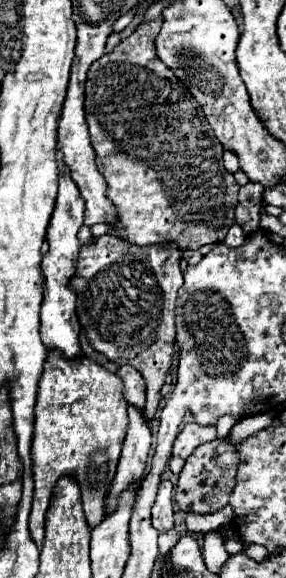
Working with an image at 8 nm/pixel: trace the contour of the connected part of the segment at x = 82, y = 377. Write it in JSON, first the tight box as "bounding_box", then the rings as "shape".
{"bounding_box":[29,353,127,547],"shape":[[[49,353],[39,383],[31,447],[35,495],[29,515],[29,531],[35,545],[43,547],[43,525],[51,493],[61,477],[73,477],[77,481],[87,525],[95,527],[103,519],[107,493],[115,477],[125,439],[127,401],[121,395],[123,383],[119,377],[85,357],[83,361],[67,361],[63,357],[55,357],[55,353]]]}

